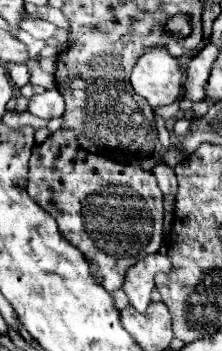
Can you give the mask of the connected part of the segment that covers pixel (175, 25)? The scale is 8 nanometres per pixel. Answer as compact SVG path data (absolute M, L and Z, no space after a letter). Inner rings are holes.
M176 16L174 20L170 20L168 28L170 28L170 30L172 30L174 34L180 34L180 36L186 36L186 32L190 30L190 24L188 24L188 20L186 20L184 16Z

